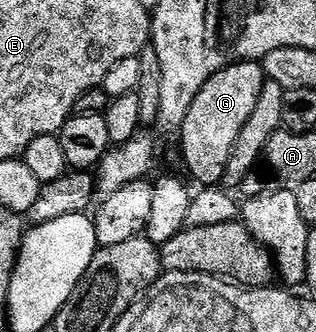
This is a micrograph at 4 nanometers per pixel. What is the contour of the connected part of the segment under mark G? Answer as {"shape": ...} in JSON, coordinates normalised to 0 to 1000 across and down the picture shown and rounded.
{"shape":[[[763,187],[677,223],[652,259],[627,271],[589,343],[589,367],[576,367],[563,401],[570,446],[582,455],[582,494],[598,524],[623,542],[623,557],[684,560],[706,545],[741,428],[753,404],[766,404],[778,355],[804,343],[804,316],[816,307],[816,283],[829,283],[839,238],[832,202],[820,190]]]}

